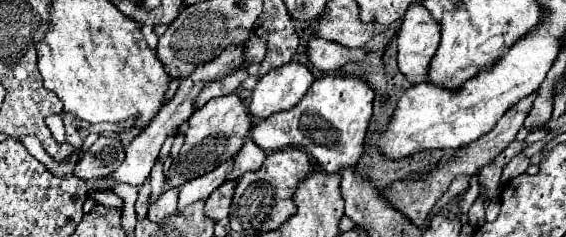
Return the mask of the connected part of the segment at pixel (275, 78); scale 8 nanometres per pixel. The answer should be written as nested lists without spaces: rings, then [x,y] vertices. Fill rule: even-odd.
[[[295,61],[269,71],[259,79],[253,89],[253,97],[249,103],[249,113],[257,119],[265,119],[273,113],[295,107],[303,95],[309,91],[315,77],[311,71]]]

